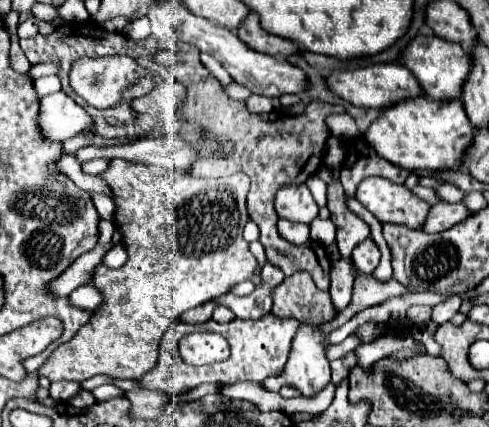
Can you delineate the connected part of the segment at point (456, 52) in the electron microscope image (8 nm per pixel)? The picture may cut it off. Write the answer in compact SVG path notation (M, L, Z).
M417 34L399 56L399 64L403 64L417 78L423 94L433 100L453 100L461 94L461 86L469 74L469 60L471 56L459 44L423 34Z

